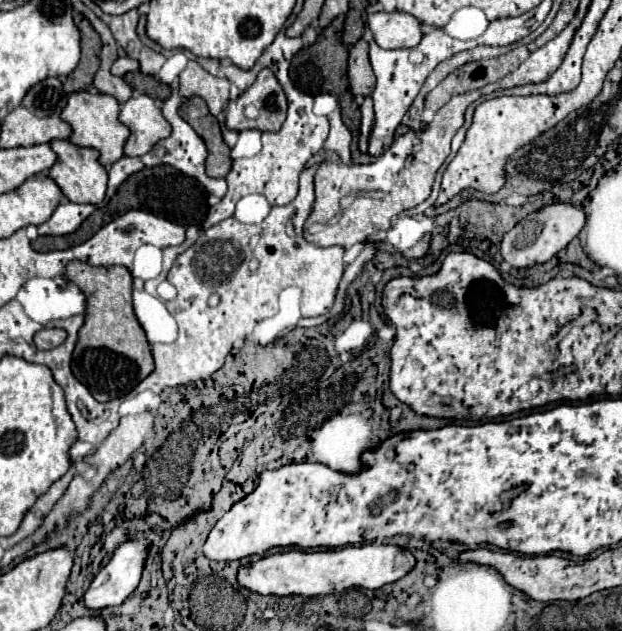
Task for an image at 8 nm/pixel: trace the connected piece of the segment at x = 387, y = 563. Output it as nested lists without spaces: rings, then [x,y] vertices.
[[[371,543],[363,547],[343,547],[343,549],[329,549],[329,551],[315,551],[315,553],[291,549],[291,551],[281,551],[281,553],[261,557],[249,565],[241,565],[237,571],[237,583],[261,595],[317,597],[317,595],[347,591],[351,587],[379,589],[407,575],[413,565],[415,565],[415,557],[407,549],[393,547],[393,545]]]

